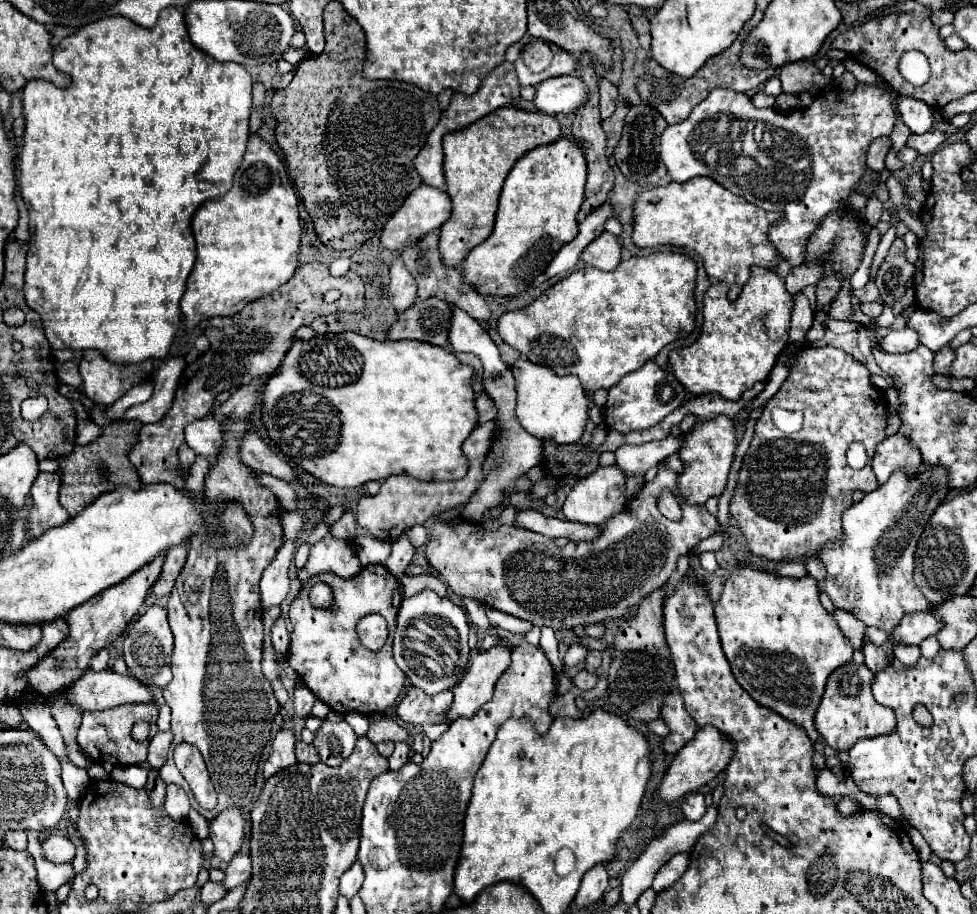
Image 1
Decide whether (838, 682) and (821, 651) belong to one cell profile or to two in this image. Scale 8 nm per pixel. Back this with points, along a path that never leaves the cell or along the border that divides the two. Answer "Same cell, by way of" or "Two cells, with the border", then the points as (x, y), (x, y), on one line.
Two cells, with the border (821, 739), (820, 733), (814, 724), (814, 718), (824, 695), (828, 678), (836, 668), (852, 661)

